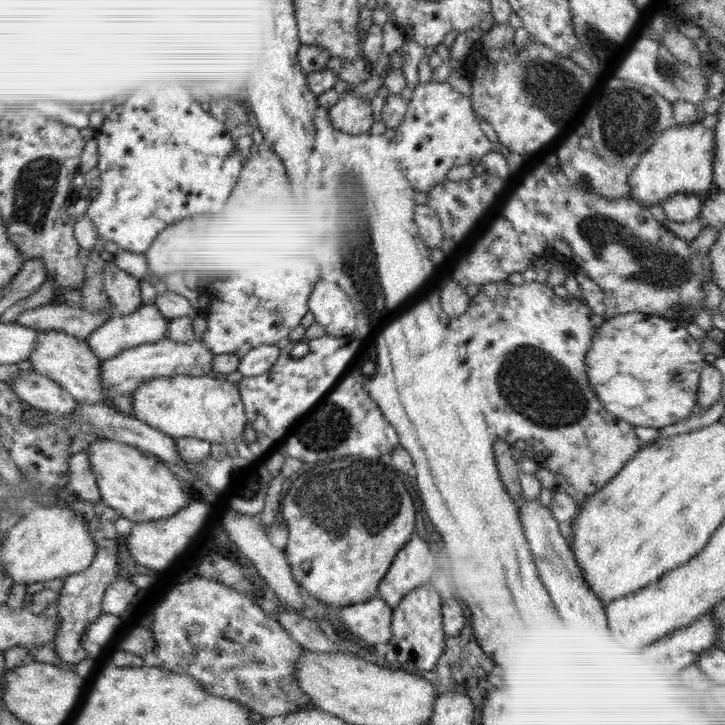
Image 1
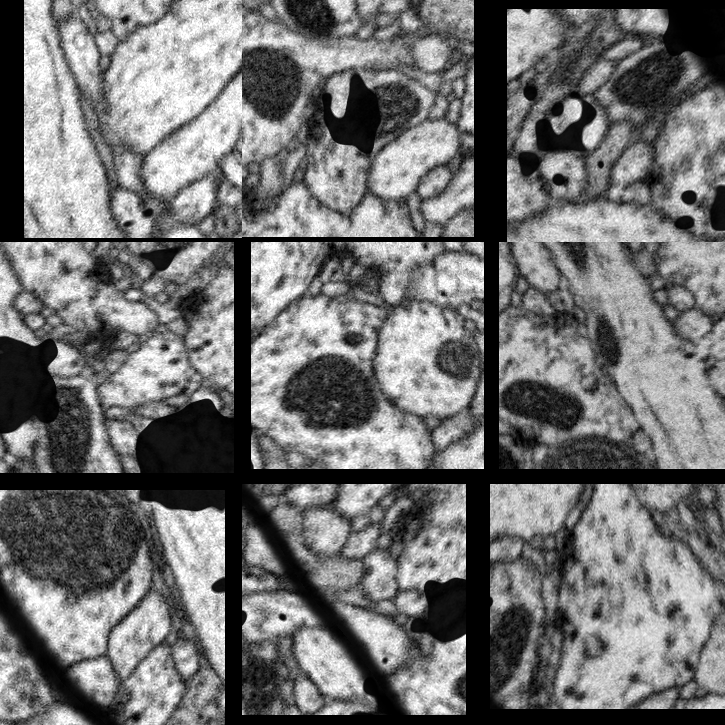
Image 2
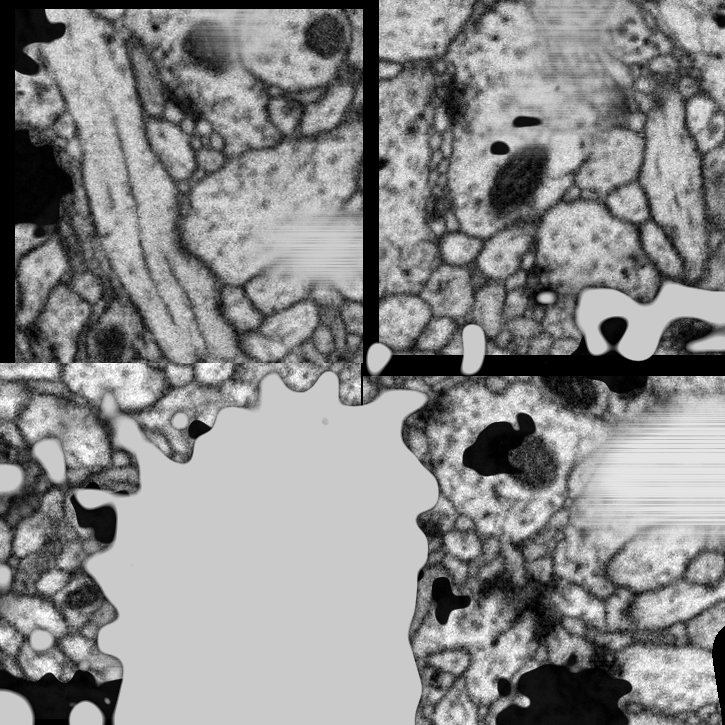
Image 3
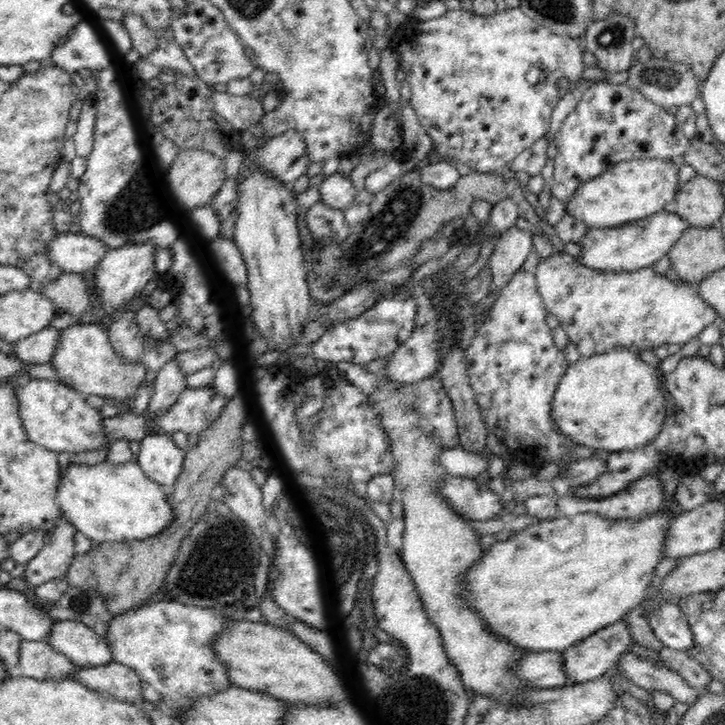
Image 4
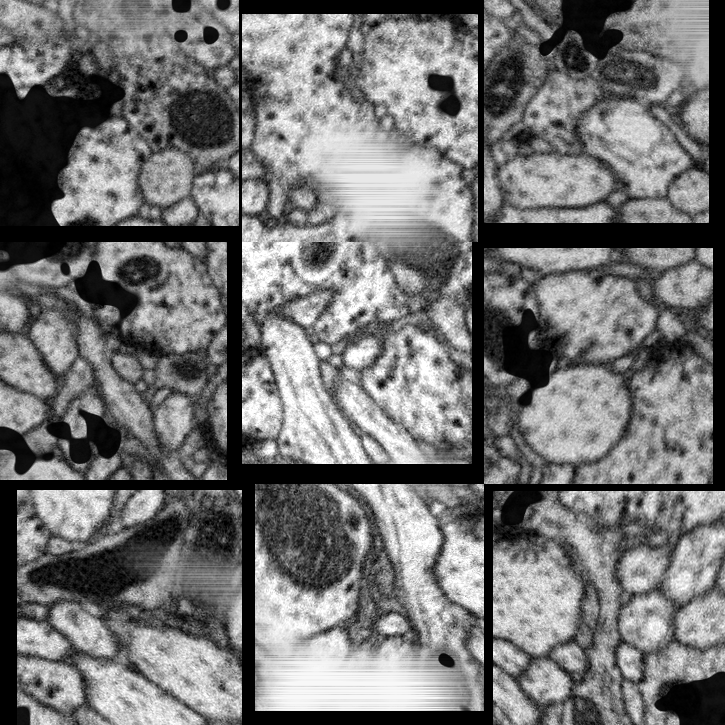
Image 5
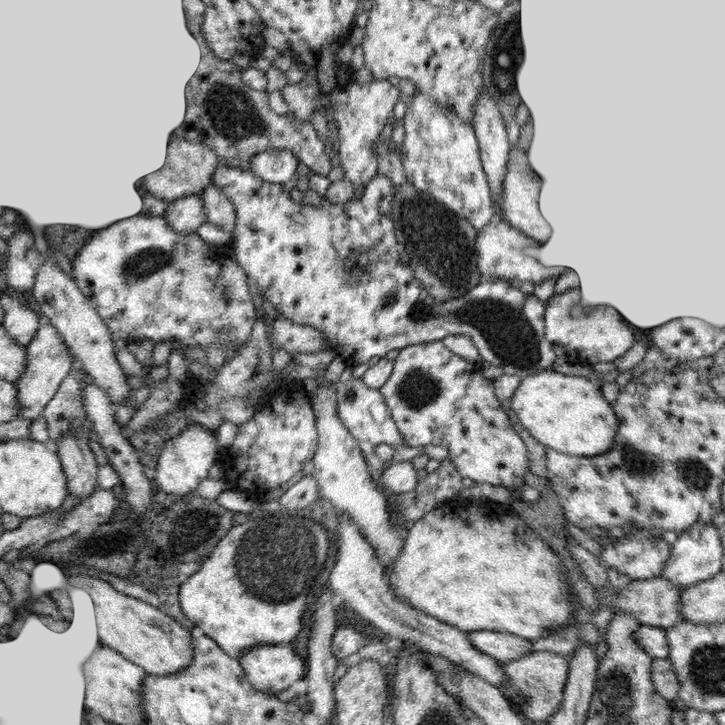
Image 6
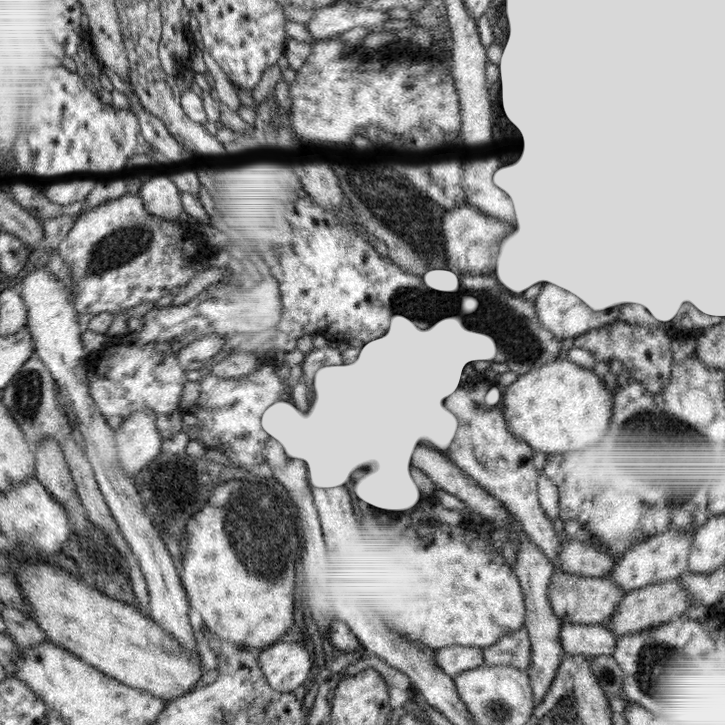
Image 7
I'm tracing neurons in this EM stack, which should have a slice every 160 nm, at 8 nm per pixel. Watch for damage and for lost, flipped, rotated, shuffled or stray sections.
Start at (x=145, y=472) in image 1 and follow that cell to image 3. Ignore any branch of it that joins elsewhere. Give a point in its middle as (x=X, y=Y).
(x=69, y=435)

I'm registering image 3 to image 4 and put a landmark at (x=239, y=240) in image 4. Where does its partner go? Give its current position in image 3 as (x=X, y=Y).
(x=653, y=217)

